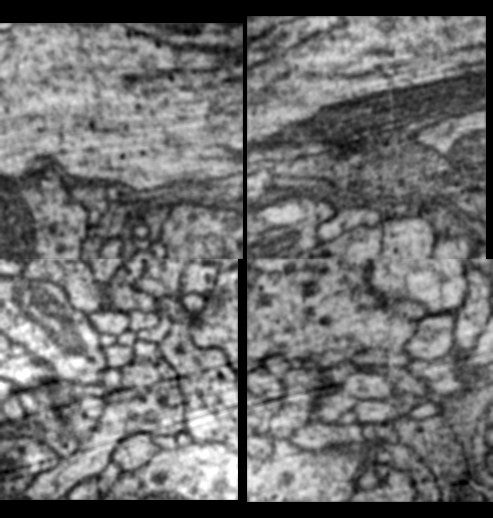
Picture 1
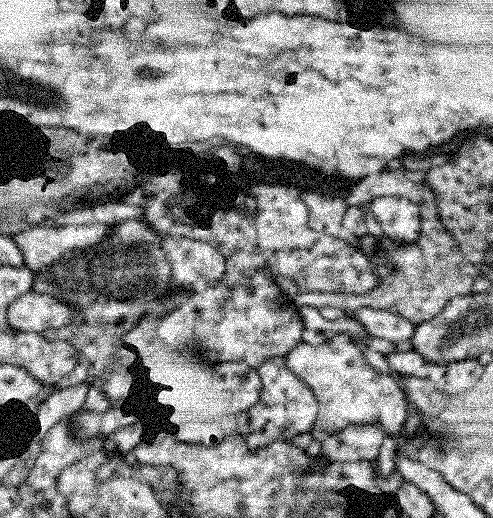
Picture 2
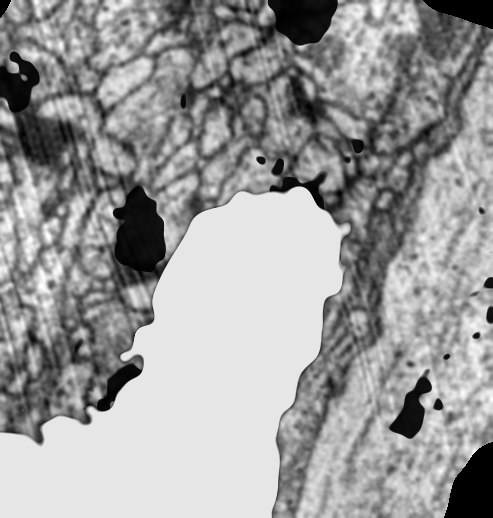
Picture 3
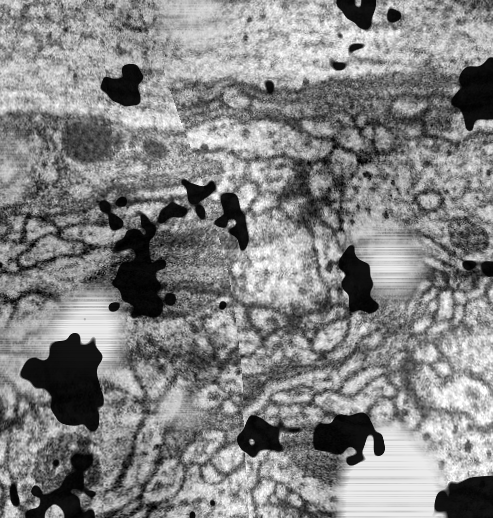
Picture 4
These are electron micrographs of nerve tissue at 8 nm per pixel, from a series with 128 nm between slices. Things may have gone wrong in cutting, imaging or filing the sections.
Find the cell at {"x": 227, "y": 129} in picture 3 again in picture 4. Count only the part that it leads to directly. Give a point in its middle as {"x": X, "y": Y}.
{"x": 329, "y": 337}

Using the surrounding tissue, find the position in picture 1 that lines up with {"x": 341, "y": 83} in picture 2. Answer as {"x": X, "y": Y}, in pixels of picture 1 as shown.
{"x": 123, "y": 92}

